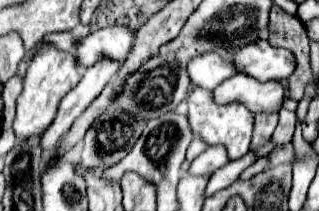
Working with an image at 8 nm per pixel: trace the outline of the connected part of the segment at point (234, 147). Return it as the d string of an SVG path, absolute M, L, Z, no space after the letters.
M197 88L189 96L189 124L195 136L203 138L207 144L225 144L231 160L237 160L249 152L253 134L253 114L243 104L219 106L211 100L211 94L207 90Z

